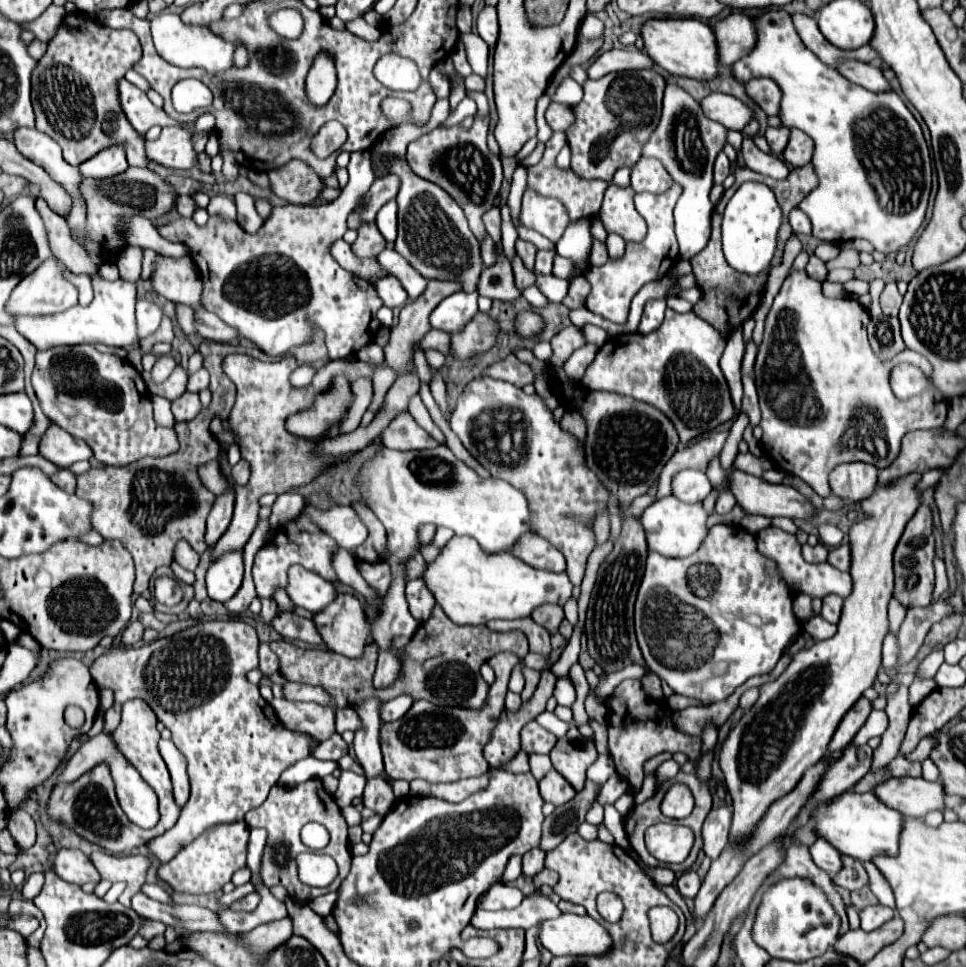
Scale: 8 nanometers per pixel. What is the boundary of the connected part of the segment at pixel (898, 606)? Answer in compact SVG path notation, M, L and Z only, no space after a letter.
M890 599L890 607L888 607L888 617L890 617L890 631L898 631L904 617L906 617L906 607L902 607L902 603L898 599Z

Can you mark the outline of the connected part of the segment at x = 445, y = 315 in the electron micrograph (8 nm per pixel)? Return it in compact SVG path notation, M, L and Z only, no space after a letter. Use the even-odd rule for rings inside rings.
M456 291L454 295L446 297L430 315L430 325L434 329L442 329L446 333L460 331L472 315L478 311L476 305L478 293L466 293L466 291Z

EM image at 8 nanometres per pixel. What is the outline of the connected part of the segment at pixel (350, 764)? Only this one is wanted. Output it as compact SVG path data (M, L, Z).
M348 754L341 757L338 763L339 763L340 769L350 770L359 775L363 775L364 777L366 777L366 773L364 773L364 769L362 769L361 765Z

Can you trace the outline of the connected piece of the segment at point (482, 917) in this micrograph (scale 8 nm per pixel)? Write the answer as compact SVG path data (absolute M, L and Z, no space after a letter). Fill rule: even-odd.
M545 896L524 897L520 907L514 911L476 911L472 917L472 925L478 929L494 929L494 927L522 927L530 929L538 921L546 921L558 917L560 909Z

